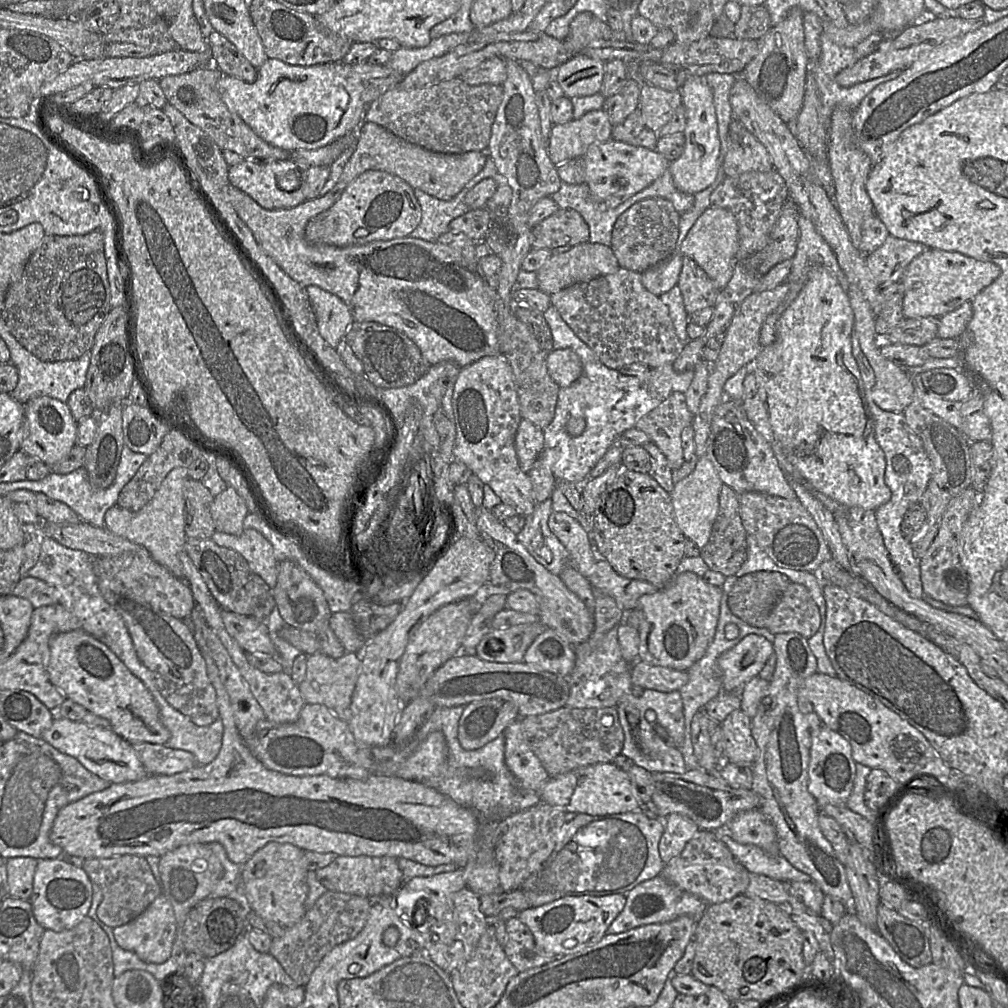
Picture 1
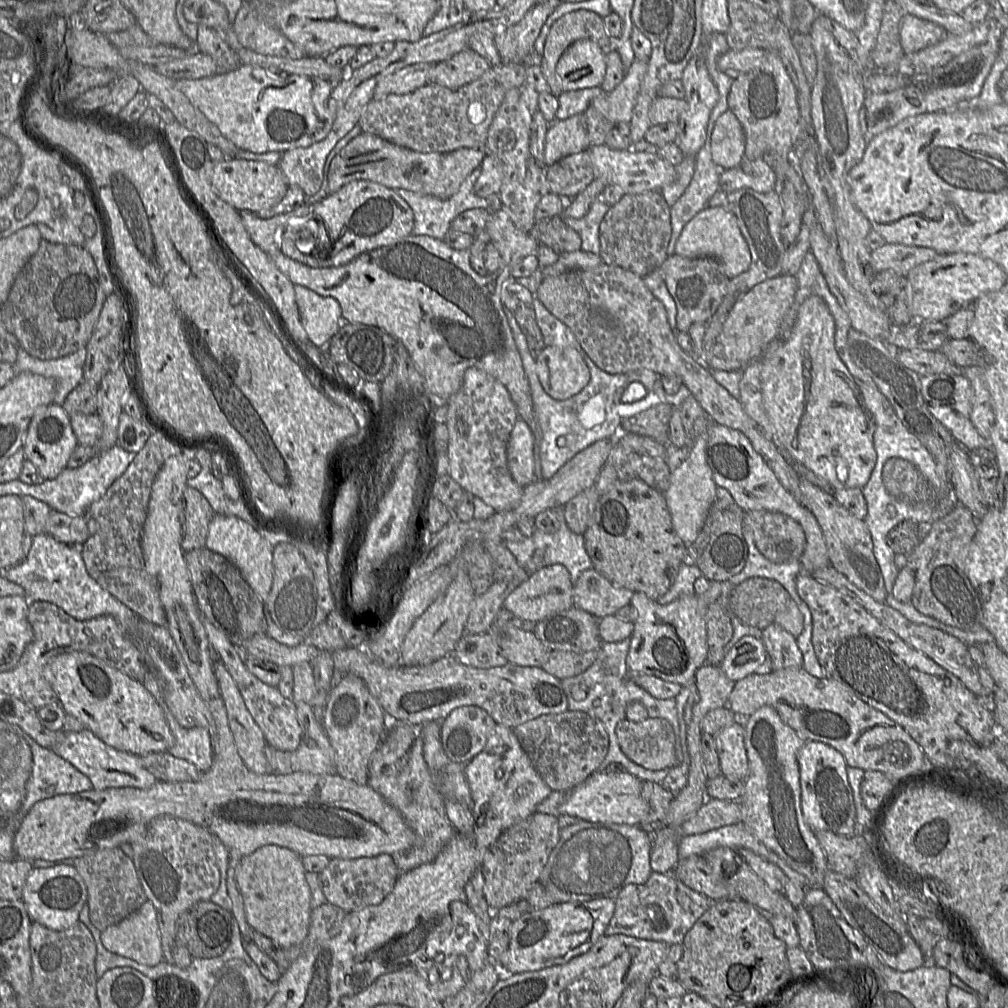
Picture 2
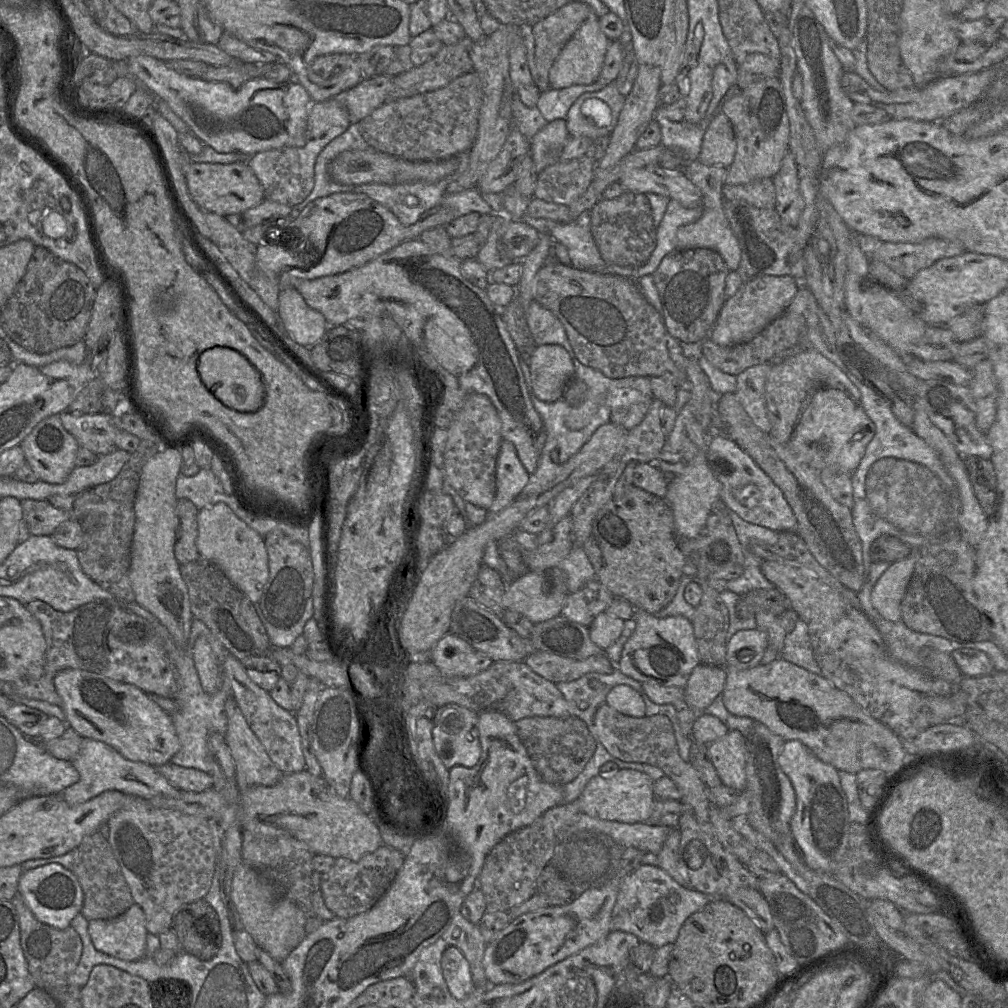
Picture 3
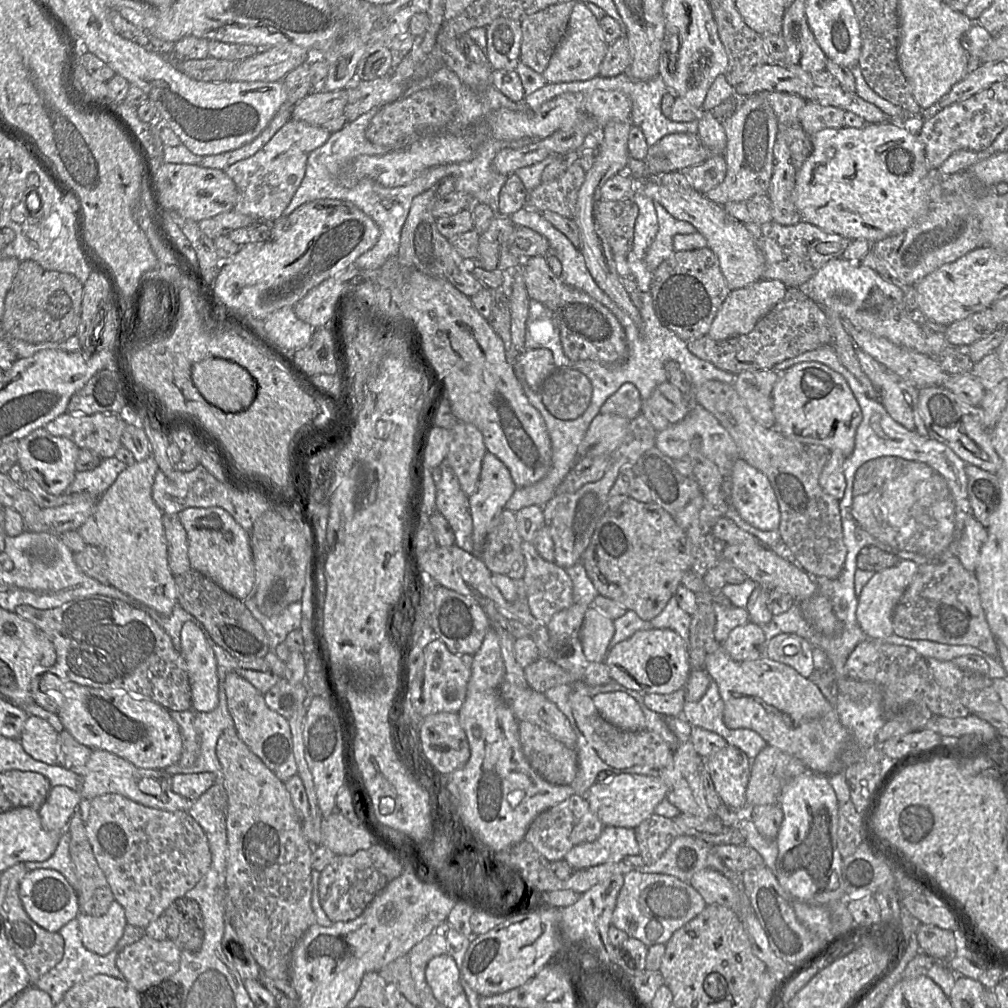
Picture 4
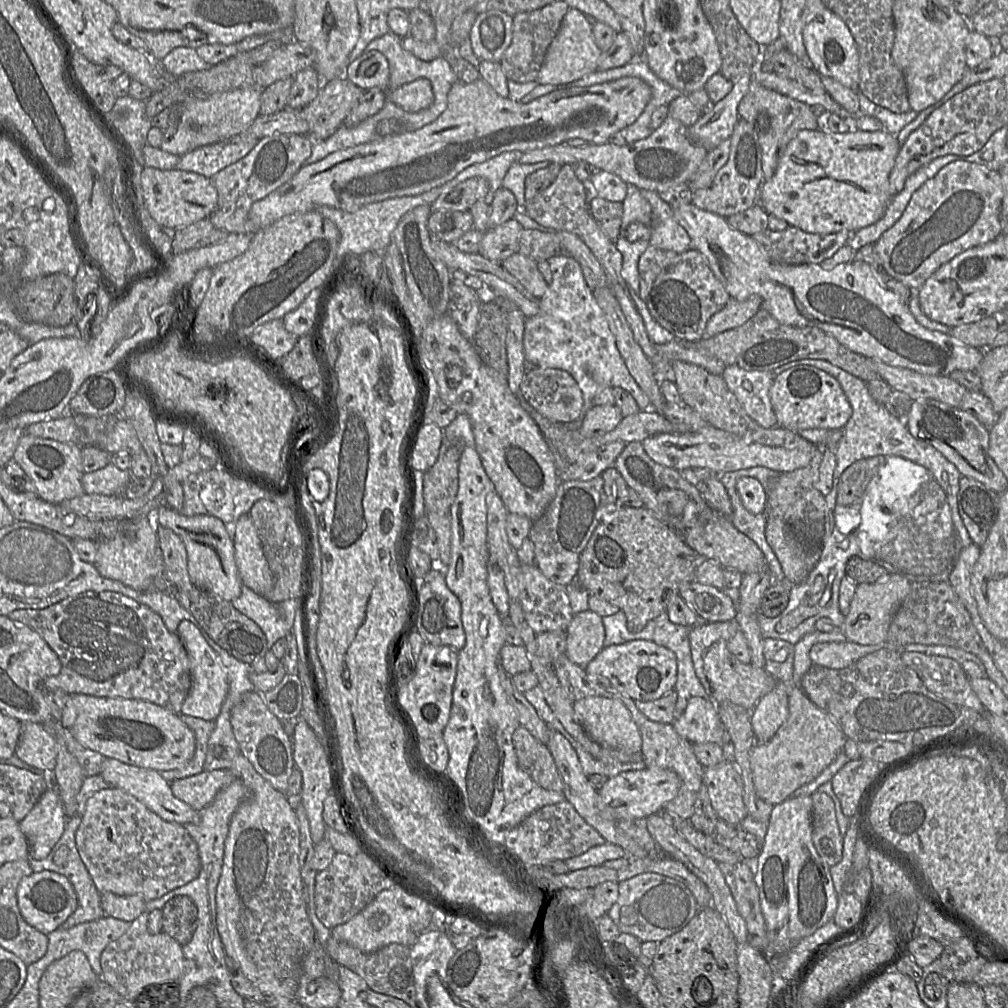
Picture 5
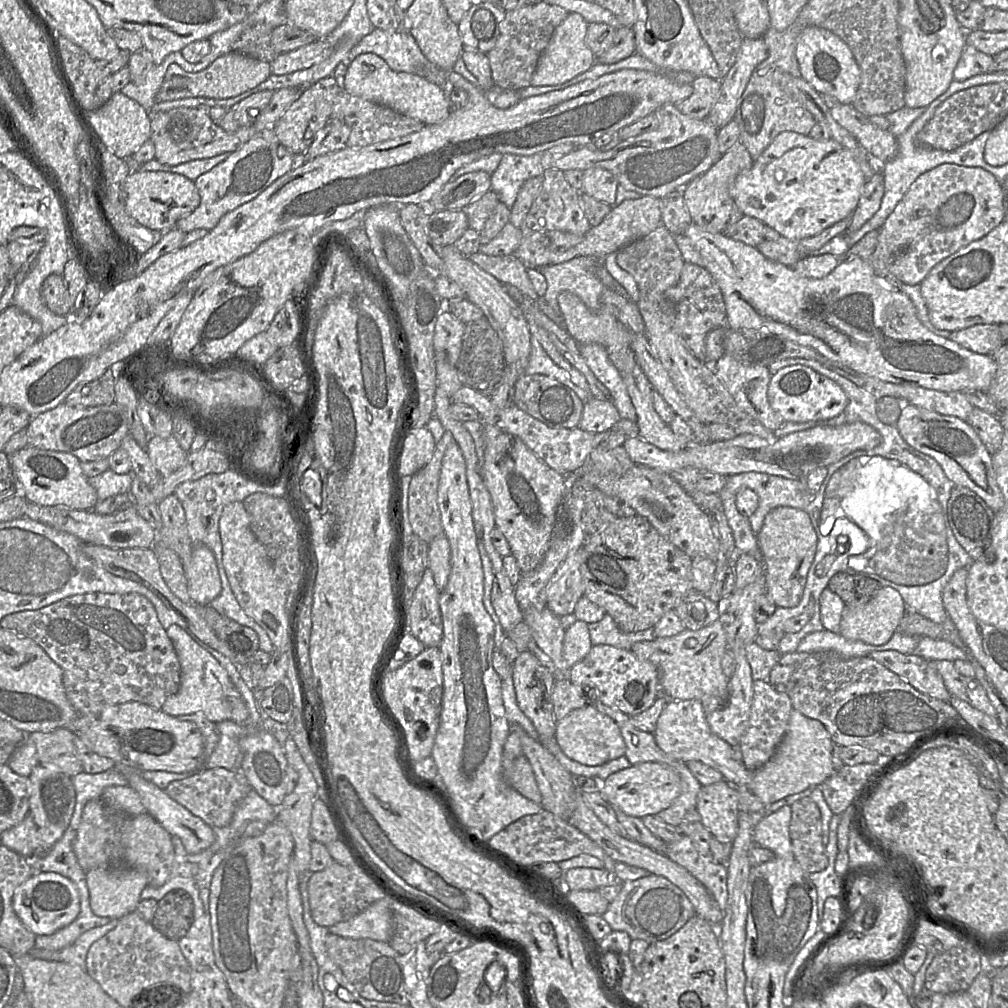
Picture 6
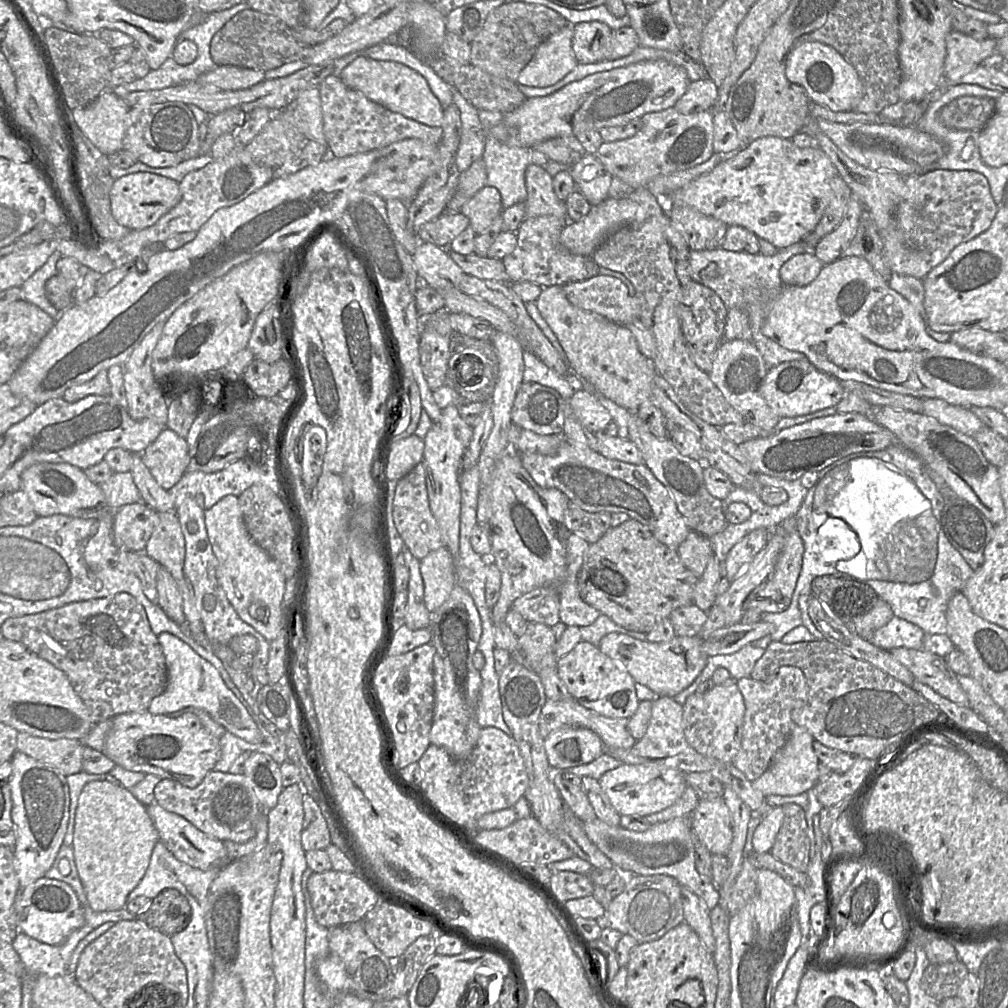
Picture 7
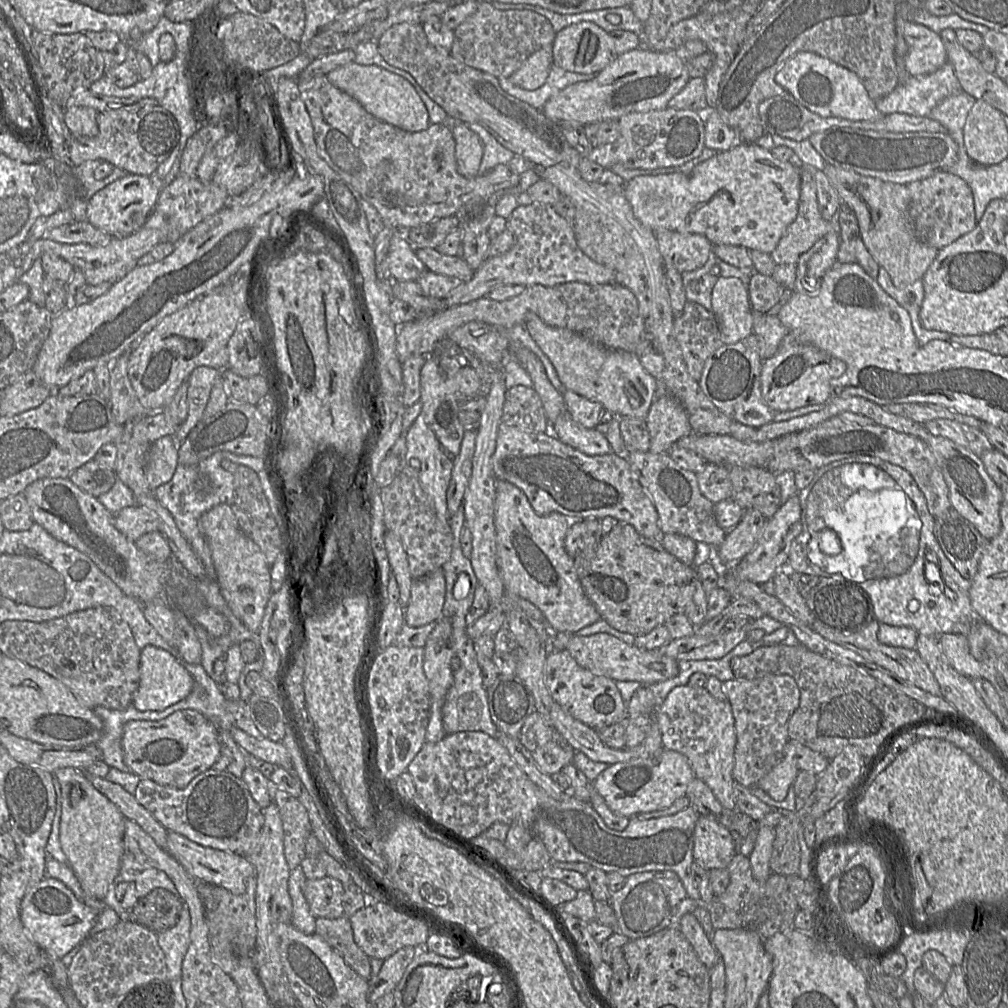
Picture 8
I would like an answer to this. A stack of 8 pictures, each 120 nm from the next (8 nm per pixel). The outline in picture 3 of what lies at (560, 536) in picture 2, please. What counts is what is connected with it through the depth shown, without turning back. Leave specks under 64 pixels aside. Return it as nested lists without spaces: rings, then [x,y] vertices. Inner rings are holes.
[[[573,547],[557,566],[568,578],[568,592],[577,592],[586,582],[596,579],[595,570],[583,547]]]

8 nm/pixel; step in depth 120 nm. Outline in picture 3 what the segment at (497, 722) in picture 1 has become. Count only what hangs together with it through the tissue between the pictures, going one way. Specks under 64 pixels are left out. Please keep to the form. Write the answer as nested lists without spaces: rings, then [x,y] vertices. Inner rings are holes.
[[[448,704],[436,710],[433,724],[434,747],[447,769],[476,765],[481,756],[476,712]]]

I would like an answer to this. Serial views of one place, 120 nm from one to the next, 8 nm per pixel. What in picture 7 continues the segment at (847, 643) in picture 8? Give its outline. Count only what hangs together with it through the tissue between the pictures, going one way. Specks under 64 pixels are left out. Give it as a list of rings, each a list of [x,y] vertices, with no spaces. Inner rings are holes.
[[[894,648],[887,650],[921,682],[950,701],[969,707],[969,699],[948,667],[945,658],[924,649]]]

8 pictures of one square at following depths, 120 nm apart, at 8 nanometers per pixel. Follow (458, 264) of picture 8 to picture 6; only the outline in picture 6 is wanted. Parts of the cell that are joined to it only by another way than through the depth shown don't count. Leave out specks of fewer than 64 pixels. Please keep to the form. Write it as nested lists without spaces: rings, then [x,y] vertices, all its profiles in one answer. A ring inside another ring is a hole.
[[[480,250],[468,258],[506,286],[513,286],[531,299],[537,299],[528,277],[528,268],[515,255],[489,256]]]

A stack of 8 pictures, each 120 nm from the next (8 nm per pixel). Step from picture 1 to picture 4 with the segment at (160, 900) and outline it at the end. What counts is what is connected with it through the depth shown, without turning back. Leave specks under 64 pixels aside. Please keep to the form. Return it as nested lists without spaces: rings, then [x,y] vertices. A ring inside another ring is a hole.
[[[116,901],[106,914],[94,917],[80,913],[78,921],[84,946],[101,956],[112,952],[128,924],[123,907]]]

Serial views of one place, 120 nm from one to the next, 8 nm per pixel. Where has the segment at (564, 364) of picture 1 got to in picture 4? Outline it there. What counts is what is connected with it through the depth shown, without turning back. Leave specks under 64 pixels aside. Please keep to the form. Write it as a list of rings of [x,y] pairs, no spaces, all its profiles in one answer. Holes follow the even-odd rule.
[[[549,349],[525,350],[519,354],[519,362],[527,383],[537,391],[545,379],[556,369],[553,354]]]

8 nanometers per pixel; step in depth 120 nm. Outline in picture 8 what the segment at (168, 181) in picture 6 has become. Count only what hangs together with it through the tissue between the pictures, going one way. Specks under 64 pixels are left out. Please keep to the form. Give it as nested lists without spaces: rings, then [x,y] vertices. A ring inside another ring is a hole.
[[[126,174],[87,199],[87,220],[113,237],[128,236],[145,224],[165,186],[159,178]]]

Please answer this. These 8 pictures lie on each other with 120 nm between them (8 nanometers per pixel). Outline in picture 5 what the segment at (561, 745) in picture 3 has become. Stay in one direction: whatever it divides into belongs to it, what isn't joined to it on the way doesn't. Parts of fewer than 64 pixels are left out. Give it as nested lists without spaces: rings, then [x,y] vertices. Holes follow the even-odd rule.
[[[523,726],[515,730],[512,738],[518,766],[540,787],[562,791],[563,781],[547,745]]]

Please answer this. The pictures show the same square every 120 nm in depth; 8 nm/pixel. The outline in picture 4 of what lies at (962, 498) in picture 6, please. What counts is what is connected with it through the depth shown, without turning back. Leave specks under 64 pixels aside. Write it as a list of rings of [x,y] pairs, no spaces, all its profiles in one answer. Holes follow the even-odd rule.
[[[965,464],[970,513],[985,528],[999,503],[999,482],[995,474],[975,465]]]

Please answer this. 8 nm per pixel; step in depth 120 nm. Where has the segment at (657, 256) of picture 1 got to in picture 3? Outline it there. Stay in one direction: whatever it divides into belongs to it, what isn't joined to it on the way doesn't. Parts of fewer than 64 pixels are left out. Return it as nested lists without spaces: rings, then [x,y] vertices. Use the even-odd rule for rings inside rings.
[[[625,192],[614,199],[603,198],[592,208],[589,215],[592,234],[606,263],[641,266],[648,261],[657,244],[657,227],[653,222],[646,194]]]

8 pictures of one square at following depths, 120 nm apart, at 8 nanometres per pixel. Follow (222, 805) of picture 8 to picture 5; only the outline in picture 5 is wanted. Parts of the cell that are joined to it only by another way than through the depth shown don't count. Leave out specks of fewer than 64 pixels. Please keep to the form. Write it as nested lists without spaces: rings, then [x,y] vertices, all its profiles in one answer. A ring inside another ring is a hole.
[[[230,769],[203,771],[172,782],[171,789],[176,798],[200,812],[236,778]]]

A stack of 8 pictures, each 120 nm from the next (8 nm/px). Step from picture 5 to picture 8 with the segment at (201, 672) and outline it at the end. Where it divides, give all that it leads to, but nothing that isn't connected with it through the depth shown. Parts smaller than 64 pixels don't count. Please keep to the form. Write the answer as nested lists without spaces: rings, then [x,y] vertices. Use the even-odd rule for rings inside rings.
[[[146,646],[140,657],[140,682],[133,695],[132,706],[139,711],[163,711],[185,699],[194,687],[194,677],[179,655]],[[237,727],[231,729],[231,734],[238,746],[248,754],[286,770],[293,770],[291,755],[281,742],[255,738]]]

